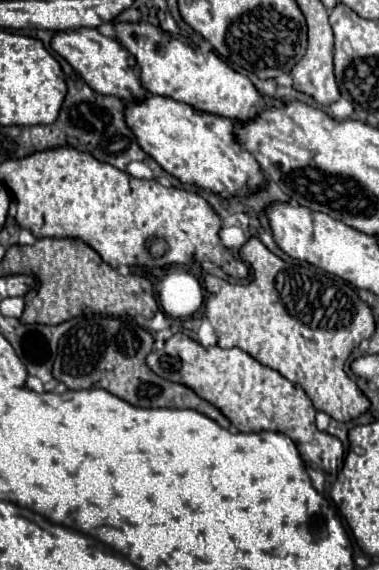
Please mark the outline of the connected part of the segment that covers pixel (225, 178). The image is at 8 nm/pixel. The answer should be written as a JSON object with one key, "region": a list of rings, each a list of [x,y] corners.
{"region":[[[149,94],[143,100],[131,100],[125,106],[125,122],[135,134],[139,146],[169,174],[185,184],[211,190],[221,196],[247,194],[267,180],[253,156],[235,142],[229,118],[199,112],[189,104],[167,96]]]}

